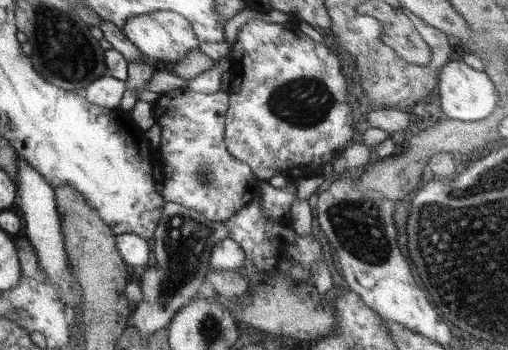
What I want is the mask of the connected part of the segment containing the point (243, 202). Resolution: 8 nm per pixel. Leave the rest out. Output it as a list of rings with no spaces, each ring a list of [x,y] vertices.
[[[186,88],[174,89],[173,91],[160,94],[158,99],[153,103],[153,113],[156,123],[161,125],[161,140],[160,146],[155,151],[157,154],[157,160],[154,163],[160,164],[162,166],[162,172],[164,172],[164,177],[162,177],[162,195],[166,201],[176,203],[187,207],[188,209],[194,209],[194,211],[201,213],[204,217],[210,219],[210,221],[223,222],[230,219],[235,215],[237,211],[240,211],[243,207],[250,204],[250,202],[255,198],[256,193],[259,191],[259,178],[252,173],[250,166],[248,164],[241,162],[236,159],[230,152],[228,152],[225,140],[225,123],[226,123],[226,112],[229,108],[229,95],[228,92],[222,92],[221,90],[217,93],[204,94],[197,93],[193,90],[188,90]]]

